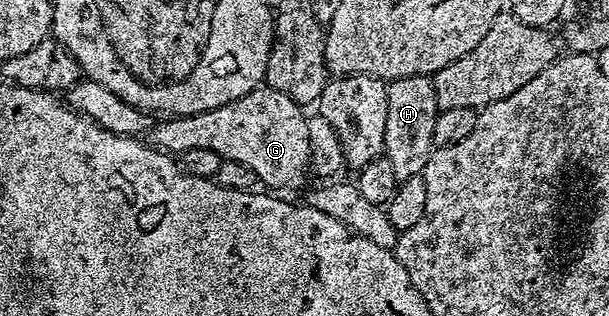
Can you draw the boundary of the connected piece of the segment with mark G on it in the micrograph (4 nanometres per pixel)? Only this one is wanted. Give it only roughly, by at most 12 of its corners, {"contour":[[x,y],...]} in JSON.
{"contour":[[256,87],[213,111],[161,118],[173,157],[214,149],[261,184],[303,185],[305,108]]}

